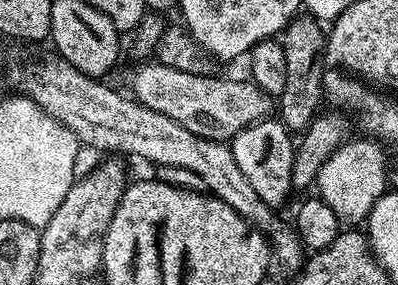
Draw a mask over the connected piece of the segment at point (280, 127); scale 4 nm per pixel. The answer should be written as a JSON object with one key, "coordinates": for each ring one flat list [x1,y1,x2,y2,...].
{"coordinates":[[276,117,259,119,239,131,231,139,230,146,234,153,234,161,238,161,238,169,242,169,242,174,246,176,246,181,250,181,250,186,258,192,258,197,262,197,266,205,280,209,280,206,287,201,288,194,293,194,294,191,292,166,296,152,294,139,288,128]]}

